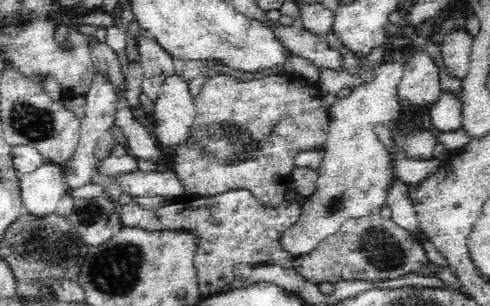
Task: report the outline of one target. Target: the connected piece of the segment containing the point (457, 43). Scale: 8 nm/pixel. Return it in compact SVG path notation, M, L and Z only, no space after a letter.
M455 30L445 35L437 45L442 53L442 68L456 80L464 81L468 76L472 61L473 37L466 30Z

